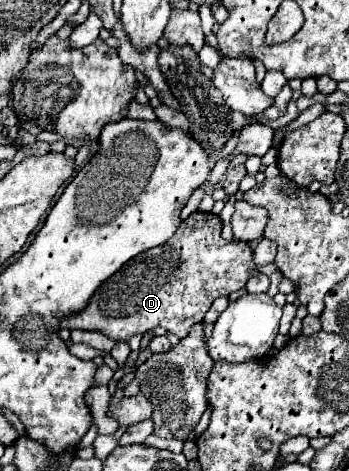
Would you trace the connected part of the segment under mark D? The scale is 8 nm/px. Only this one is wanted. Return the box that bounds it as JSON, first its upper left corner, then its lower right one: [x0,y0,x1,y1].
[62,211,260,341]

